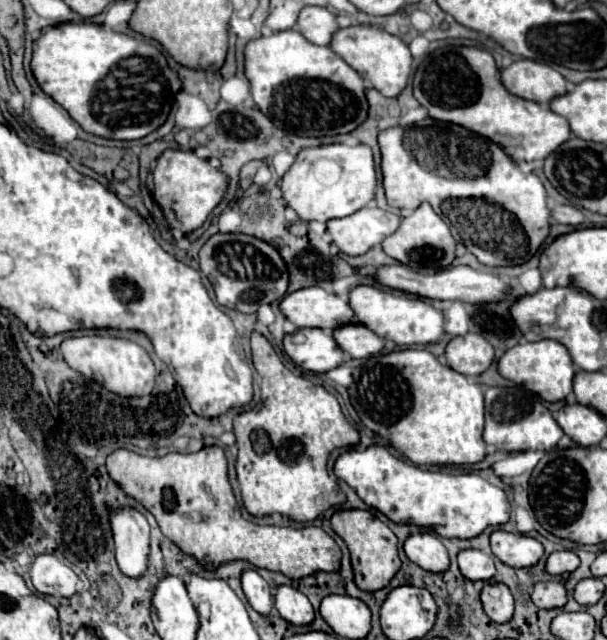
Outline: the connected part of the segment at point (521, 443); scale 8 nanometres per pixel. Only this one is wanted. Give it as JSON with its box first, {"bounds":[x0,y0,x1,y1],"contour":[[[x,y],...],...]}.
{"bounds":[484,387,562,451],"contour":[[[488,387],[486,399],[486,427],[484,441],[498,451],[550,451],[562,439],[562,429],[552,413],[542,405],[542,399],[524,387]]]}

